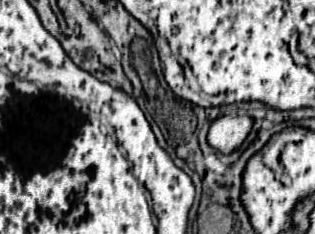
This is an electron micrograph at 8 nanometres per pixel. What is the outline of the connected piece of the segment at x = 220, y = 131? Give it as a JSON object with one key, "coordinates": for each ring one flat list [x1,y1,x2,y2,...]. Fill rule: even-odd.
{"coordinates":[[224,114,212,122,208,130,208,144,220,154,238,150,252,132,254,118,250,114]]}

